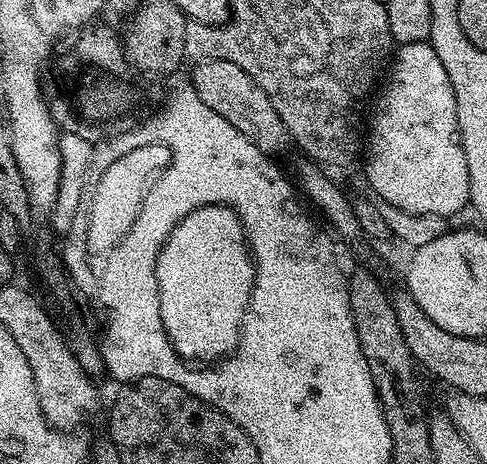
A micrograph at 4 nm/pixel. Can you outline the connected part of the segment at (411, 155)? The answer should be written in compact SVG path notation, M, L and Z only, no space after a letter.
M424 40L400 45L392 53L388 68L389 81L381 93L376 93L378 96L377 105L373 108L373 121L367 124L367 155L364 160L365 172L373 187L372 195L378 201L399 210L407 210L416 216L439 214L453 218L461 207L469 204L469 175L457 121L455 90L451 90L447 70L443 70L443 62L439 62L439 54L435 54L432 44Z

